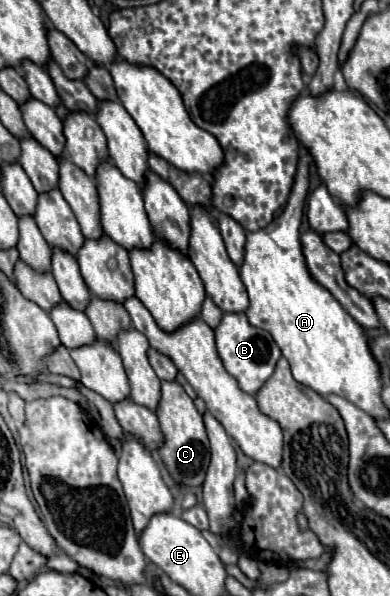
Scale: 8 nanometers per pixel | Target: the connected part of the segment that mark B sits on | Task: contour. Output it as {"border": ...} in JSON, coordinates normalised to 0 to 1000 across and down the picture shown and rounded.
{"border":[[[574,523],[549,560],[554,560],[554,591],[559,591],[579,624],[610,638],[610,644],[626,658],[656,661],[667,654],[667,648],[697,631],[703,614],[708,614],[713,601],[723,597],[703,567],[682,554],[641,547],[626,523]]]}

